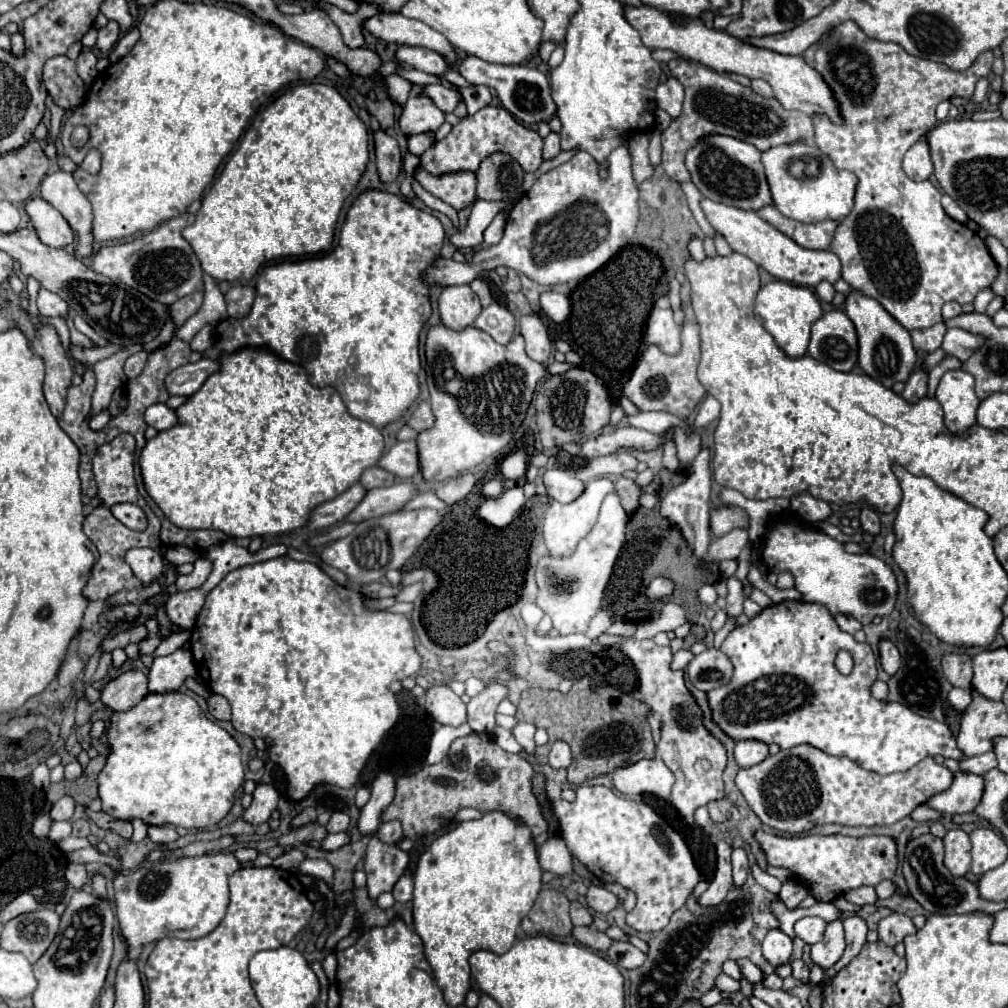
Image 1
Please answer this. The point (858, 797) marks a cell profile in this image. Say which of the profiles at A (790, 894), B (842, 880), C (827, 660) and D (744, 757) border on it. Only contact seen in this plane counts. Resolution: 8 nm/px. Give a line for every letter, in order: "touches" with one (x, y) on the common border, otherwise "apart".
A: apart
B: touches (797, 834)
C: touches (855, 761)
D: touches (755, 763)

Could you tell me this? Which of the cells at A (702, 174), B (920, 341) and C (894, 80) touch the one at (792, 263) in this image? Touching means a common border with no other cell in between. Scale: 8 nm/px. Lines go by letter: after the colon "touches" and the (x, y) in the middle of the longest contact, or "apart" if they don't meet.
A: touches (728, 205)
B: apart
C: touches (839, 261)

